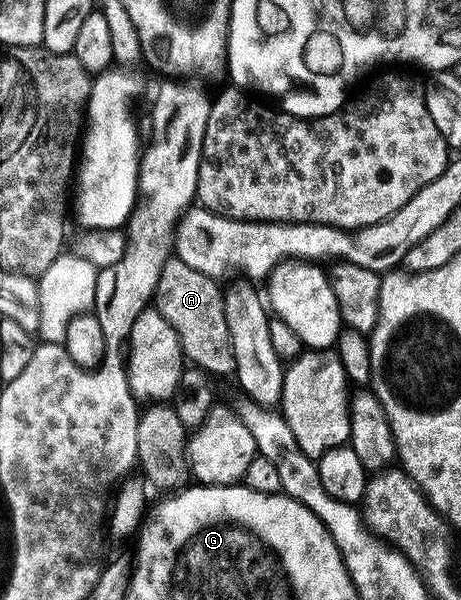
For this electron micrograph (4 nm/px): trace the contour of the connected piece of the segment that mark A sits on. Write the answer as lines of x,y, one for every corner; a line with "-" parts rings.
171,255
164,263
154,289
153,304
164,319
172,323
182,344
182,356
187,362
203,369
207,375
235,372
234,350
230,347
230,332
226,318
226,303
223,290
213,277
188,267
177,255

